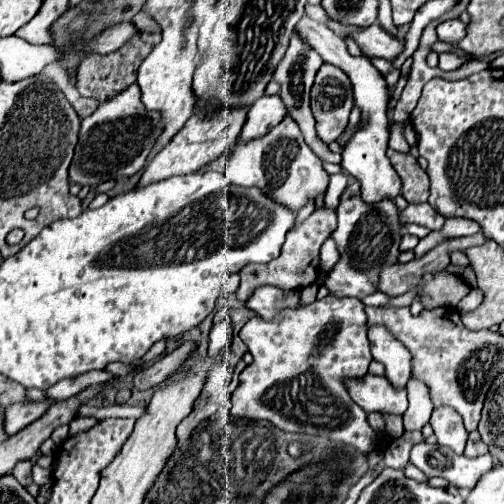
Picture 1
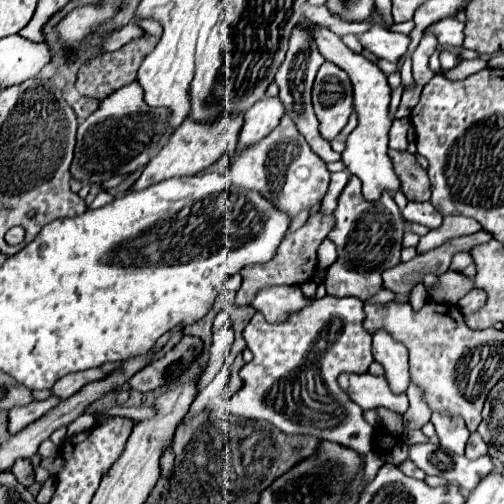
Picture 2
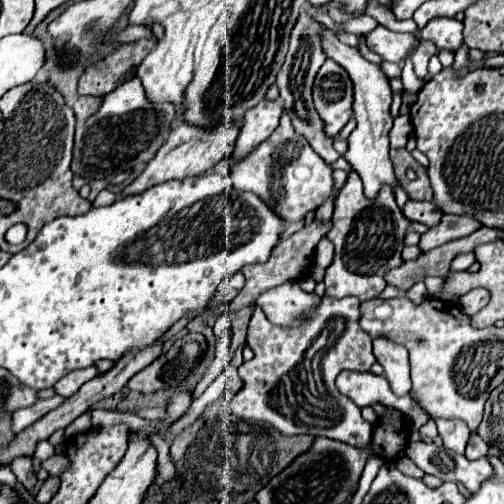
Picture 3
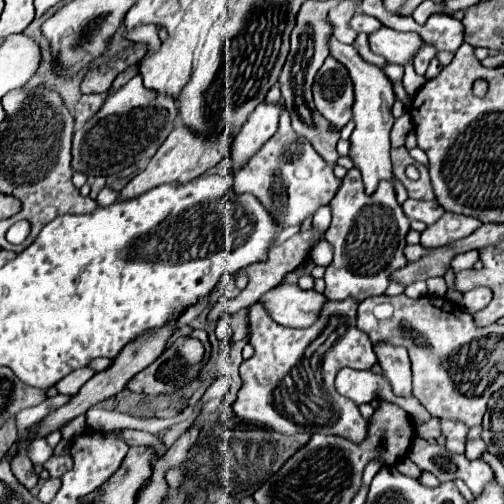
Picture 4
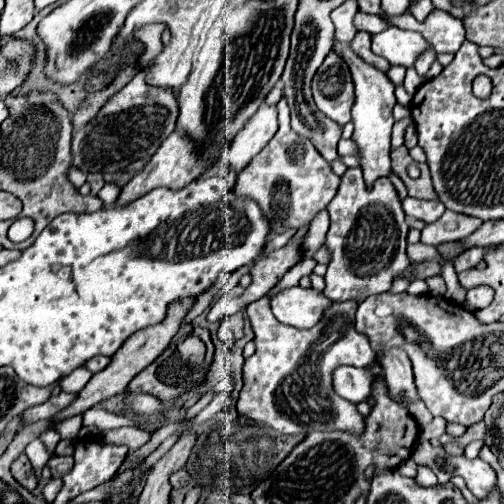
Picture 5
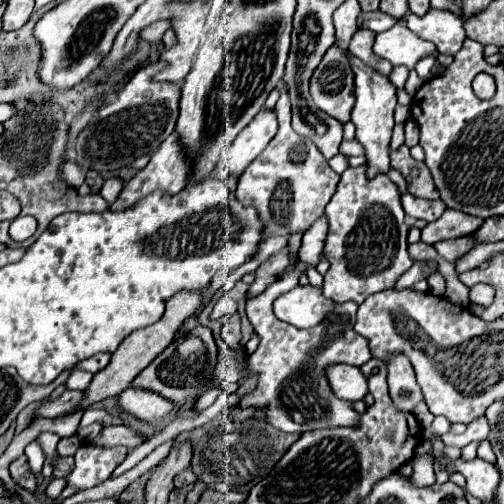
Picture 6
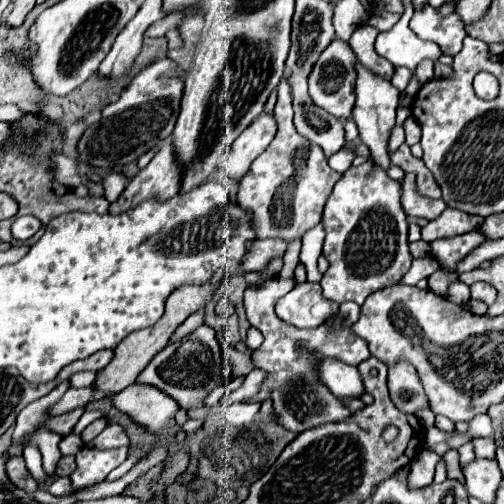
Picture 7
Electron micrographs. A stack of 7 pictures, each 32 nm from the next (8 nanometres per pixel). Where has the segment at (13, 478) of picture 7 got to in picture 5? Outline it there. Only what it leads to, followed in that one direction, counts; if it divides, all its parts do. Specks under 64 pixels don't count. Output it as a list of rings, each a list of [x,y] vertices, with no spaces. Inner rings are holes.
[[[26,454],[18,456],[18,458],[12,462],[12,476],[14,476],[14,480],[16,480],[20,486],[24,486],[24,488],[30,490],[30,492],[32,492],[32,490],[36,488],[36,484],[38,484],[36,474],[34,474],[34,470],[32,470],[32,466],[30,466]]]

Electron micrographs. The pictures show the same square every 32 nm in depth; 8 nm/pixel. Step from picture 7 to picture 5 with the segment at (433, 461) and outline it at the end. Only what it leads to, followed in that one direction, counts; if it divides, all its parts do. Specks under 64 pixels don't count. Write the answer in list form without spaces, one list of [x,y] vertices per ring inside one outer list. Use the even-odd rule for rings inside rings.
[[[418,464],[418,472],[416,472],[414,480],[423,487],[432,487],[438,482],[436,480],[436,474],[432,470],[428,470],[426,466],[422,466],[422,464]]]

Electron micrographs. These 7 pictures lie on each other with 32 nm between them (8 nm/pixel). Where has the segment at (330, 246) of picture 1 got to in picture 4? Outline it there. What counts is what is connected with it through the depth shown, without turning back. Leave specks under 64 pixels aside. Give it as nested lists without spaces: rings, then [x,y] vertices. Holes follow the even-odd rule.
[[[322,240],[310,254],[310,258],[320,264],[320,266],[328,266],[332,262],[332,248],[328,248],[328,242]]]

